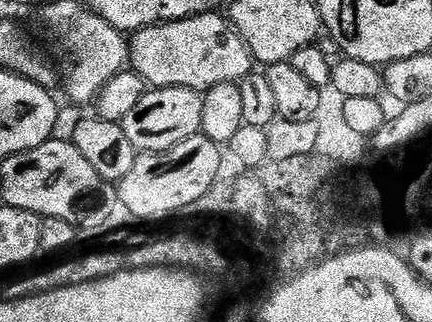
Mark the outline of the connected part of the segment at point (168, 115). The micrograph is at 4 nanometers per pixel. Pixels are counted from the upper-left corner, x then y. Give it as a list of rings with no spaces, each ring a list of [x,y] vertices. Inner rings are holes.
[[[151,88],[125,114],[122,126],[129,142],[133,142],[136,153],[160,152],[169,150],[169,146],[177,146],[177,142],[185,142],[185,138],[193,138],[203,131],[201,126],[201,106],[203,97],[193,88]]]

